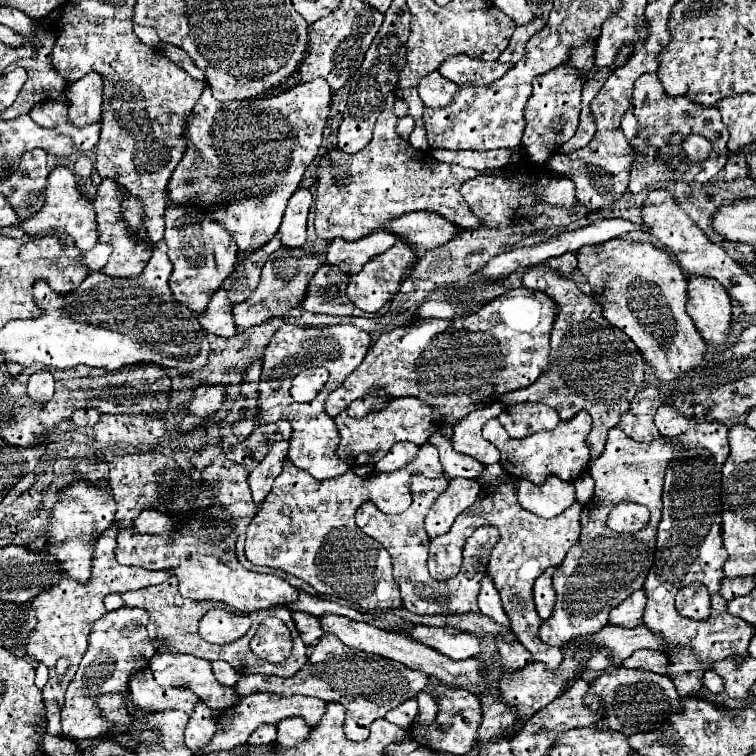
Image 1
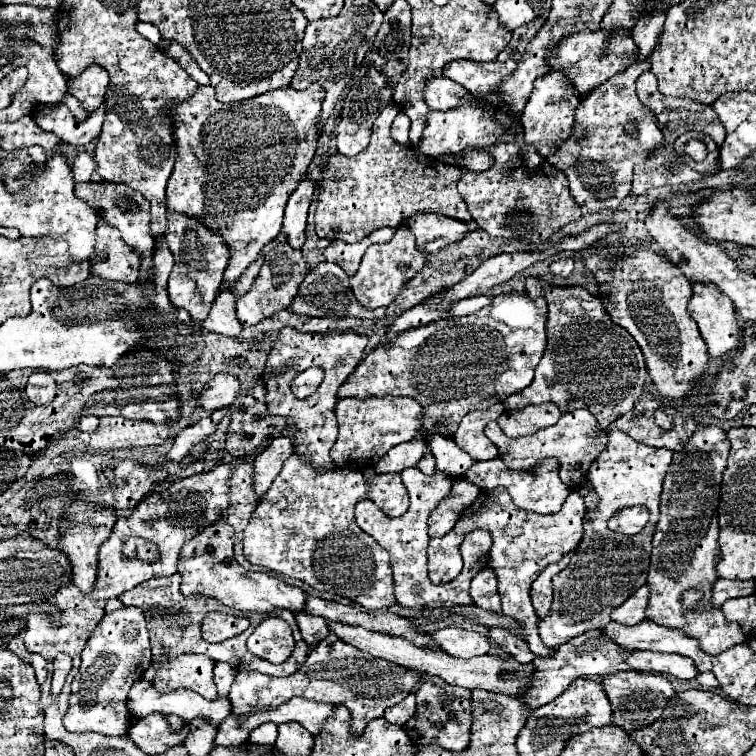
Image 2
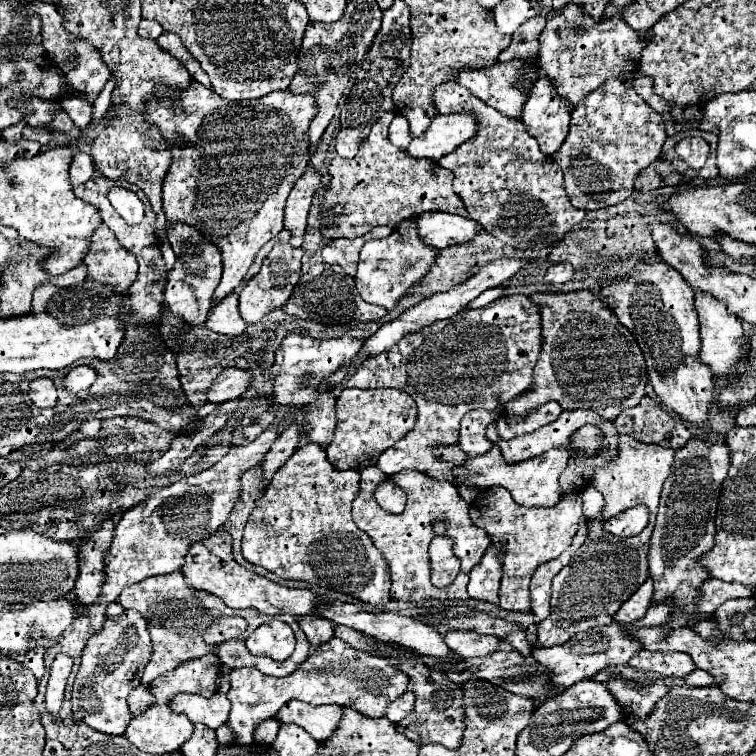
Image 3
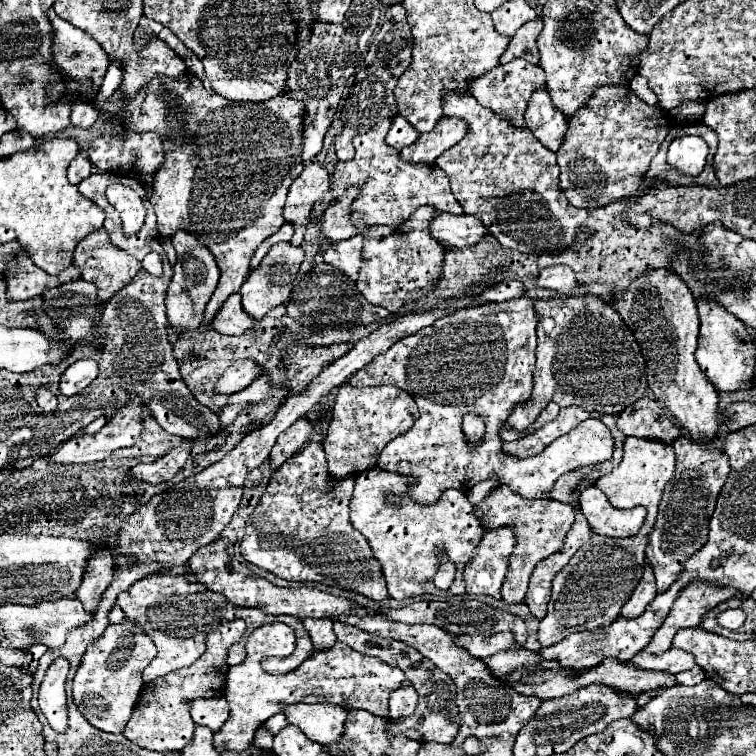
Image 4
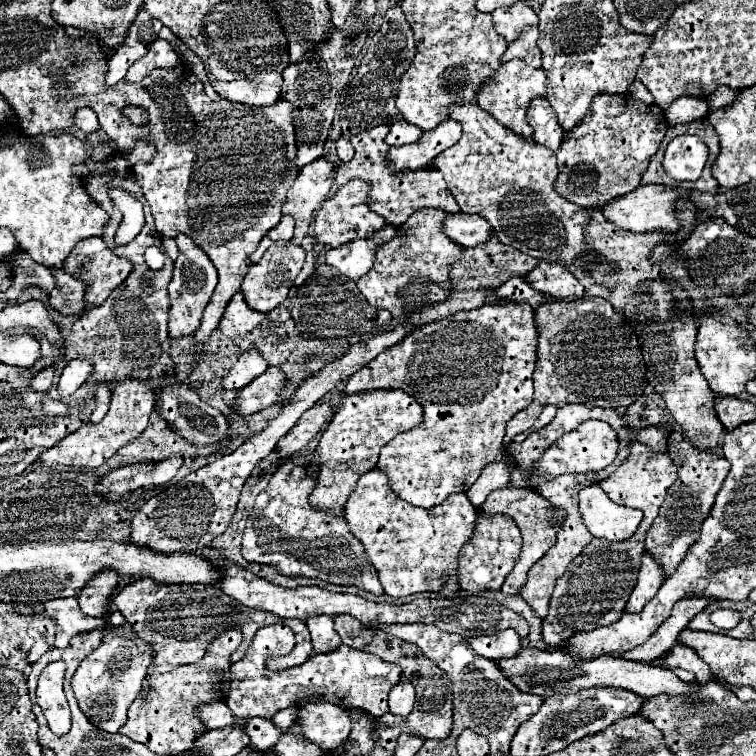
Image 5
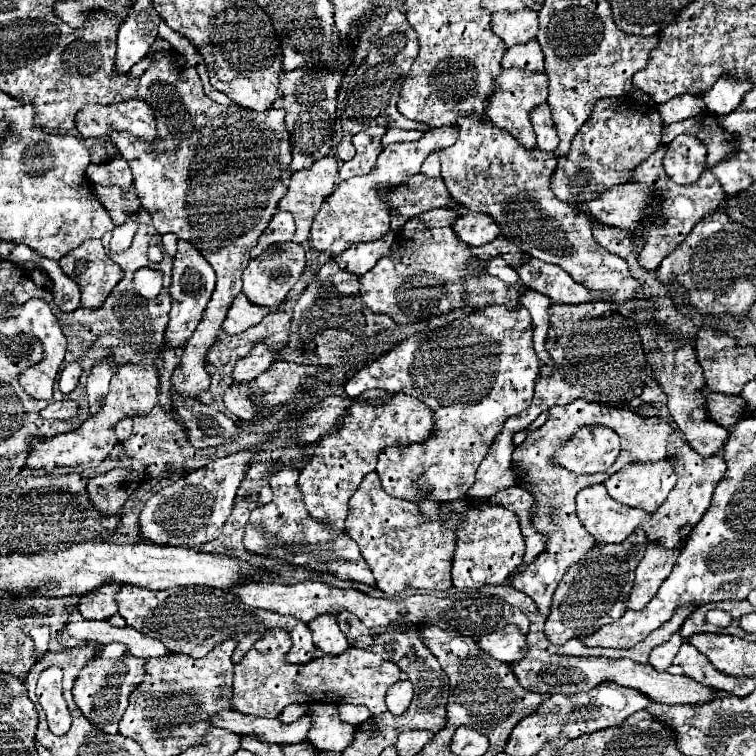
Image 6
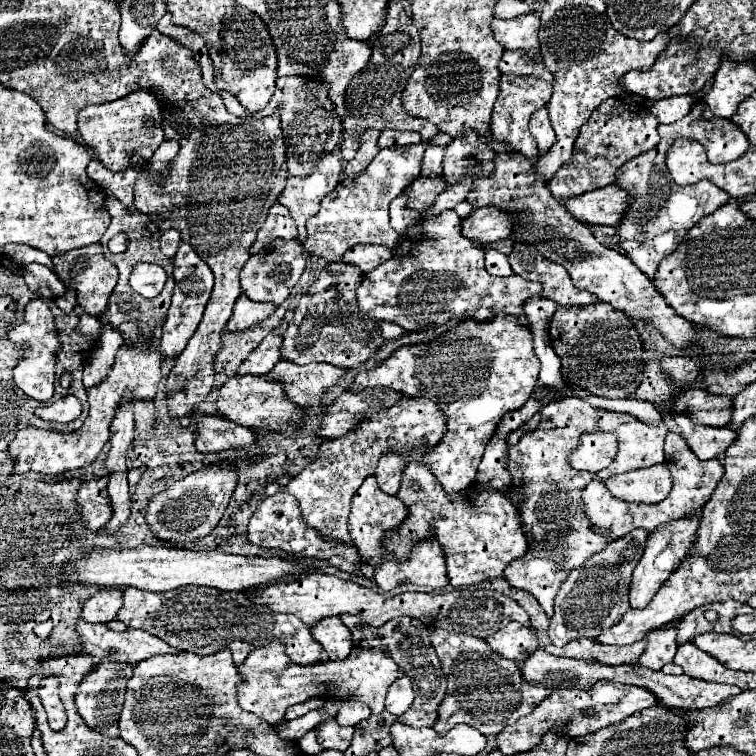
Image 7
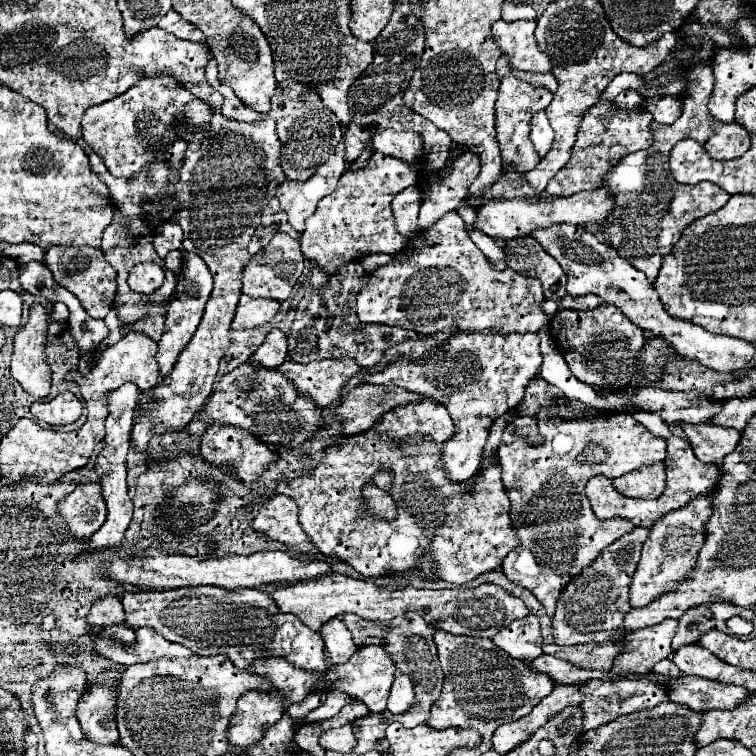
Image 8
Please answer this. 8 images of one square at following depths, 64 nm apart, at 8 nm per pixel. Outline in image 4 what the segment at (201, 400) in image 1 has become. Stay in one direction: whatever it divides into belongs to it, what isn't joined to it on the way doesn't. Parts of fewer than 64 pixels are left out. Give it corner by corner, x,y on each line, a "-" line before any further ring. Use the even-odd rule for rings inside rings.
236,360
226,368
214,386
214,394
234,394
250,386
260,376
260,366
252,360

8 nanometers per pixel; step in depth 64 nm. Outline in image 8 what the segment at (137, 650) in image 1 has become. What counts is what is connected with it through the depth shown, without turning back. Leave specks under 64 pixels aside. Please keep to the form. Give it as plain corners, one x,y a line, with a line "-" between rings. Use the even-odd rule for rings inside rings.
104,670
92,686
86,688
76,706
76,716
82,730
90,740
98,744
116,744
118,728
114,722
116,700
118,700
118,680
122,670

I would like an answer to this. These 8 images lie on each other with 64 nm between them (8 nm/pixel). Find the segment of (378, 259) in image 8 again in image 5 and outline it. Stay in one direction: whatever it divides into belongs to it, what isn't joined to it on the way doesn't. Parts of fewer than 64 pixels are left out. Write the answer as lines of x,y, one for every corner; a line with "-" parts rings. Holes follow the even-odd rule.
384,226
378,234
372,234
370,238
356,238
350,240
338,248
332,248
326,252
326,264
338,268
344,276
358,280
362,274
370,270
374,264
374,252
380,244
394,238
396,228

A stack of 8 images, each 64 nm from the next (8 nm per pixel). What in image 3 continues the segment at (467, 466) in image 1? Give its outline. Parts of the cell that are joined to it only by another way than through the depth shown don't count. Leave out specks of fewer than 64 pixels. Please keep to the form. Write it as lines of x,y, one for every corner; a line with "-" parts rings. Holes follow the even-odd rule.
438,446
436,458
442,462
452,462
454,466
462,466
468,456
460,450
460,446

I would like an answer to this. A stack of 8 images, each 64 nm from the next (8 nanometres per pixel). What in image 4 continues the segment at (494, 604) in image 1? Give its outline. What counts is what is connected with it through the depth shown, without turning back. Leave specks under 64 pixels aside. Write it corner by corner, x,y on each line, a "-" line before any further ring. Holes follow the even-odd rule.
496,528
496,530
486,530
482,542
476,548
476,556
470,560
466,566
464,578
466,578
466,592
474,596
494,596
500,598
500,586
504,582
504,576
508,572
508,556
514,550
514,532
510,528

